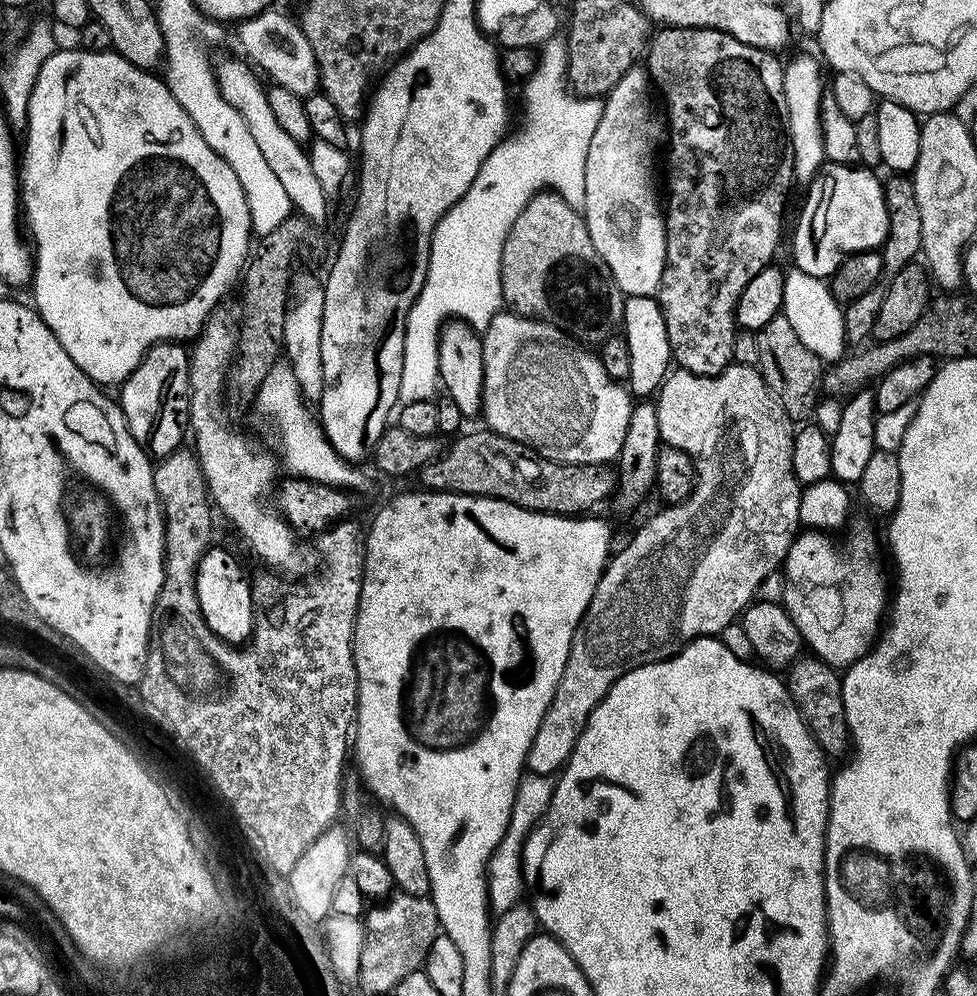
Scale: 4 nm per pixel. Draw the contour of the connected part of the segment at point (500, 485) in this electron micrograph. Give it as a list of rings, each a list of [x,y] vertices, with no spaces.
[[[491,430],[472,432],[450,443],[436,460],[418,472],[430,492],[457,492],[463,496],[485,496],[505,500],[531,512],[551,512],[575,517],[588,514],[615,493],[618,472],[607,464],[560,464],[539,456],[522,442]]]

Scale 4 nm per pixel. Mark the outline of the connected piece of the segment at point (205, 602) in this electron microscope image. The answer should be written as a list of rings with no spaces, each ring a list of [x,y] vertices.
[[[209,547],[200,558],[200,565],[196,568],[196,597],[202,618],[206,618],[206,626],[210,626],[210,630],[214,630],[214,634],[228,644],[240,646],[252,634],[252,585],[249,577],[244,577],[239,562],[226,549],[216,547]]]

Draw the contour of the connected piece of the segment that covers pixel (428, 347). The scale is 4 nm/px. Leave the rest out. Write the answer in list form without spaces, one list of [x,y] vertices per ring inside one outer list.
[[[553,38],[545,41],[538,52],[536,69],[533,70],[532,77],[529,80],[523,81],[522,88],[524,88],[524,117],[520,120],[520,129],[516,133],[513,131],[511,134],[505,135],[499,146],[486,158],[486,162],[482,162],[482,166],[478,170],[470,190],[466,190],[466,194],[462,199],[440,219],[432,235],[432,245],[428,247],[428,273],[424,279],[422,290],[418,294],[416,301],[412,303],[412,309],[408,311],[408,317],[404,323],[404,361],[402,362],[402,382],[400,383],[400,404],[409,404],[419,400],[432,400],[435,397],[436,388],[438,392],[440,371],[438,370],[438,346],[436,341],[440,339],[440,330],[445,321],[449,318],[455,318],[457,321],[466,323],[474,329],[483,330],[496,317],[497,312],[501,311],[504,304],[502,282],[500,281],[502,246],[509,230],[514,226],[514,218],[518,218],[518,214],[522,214],[526,202],[530,202],[530,198],[535,196],[537,192],[545,190],[556,192],[567,204],[572,205],[577,210],[583,209],[586,202],[586,154],[590,150],[590,138],[594,138],[594,130],[598,130],[598,122],[602,118],[604,106],[599,99],[591,96],[577,96],[570,91],[568,87],[568,45],[563,39]]]

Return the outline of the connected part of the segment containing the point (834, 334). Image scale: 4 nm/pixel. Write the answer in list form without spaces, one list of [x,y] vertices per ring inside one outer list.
[[[795,266],[790,270],[784,277],[781,315],[784,315],[793,327],[794,334],[805,343],[811,353],[814,353],[823,363],[836,363],[843,359],[848,346],[845,338],[843,307],[821,277],[806,274]]]

